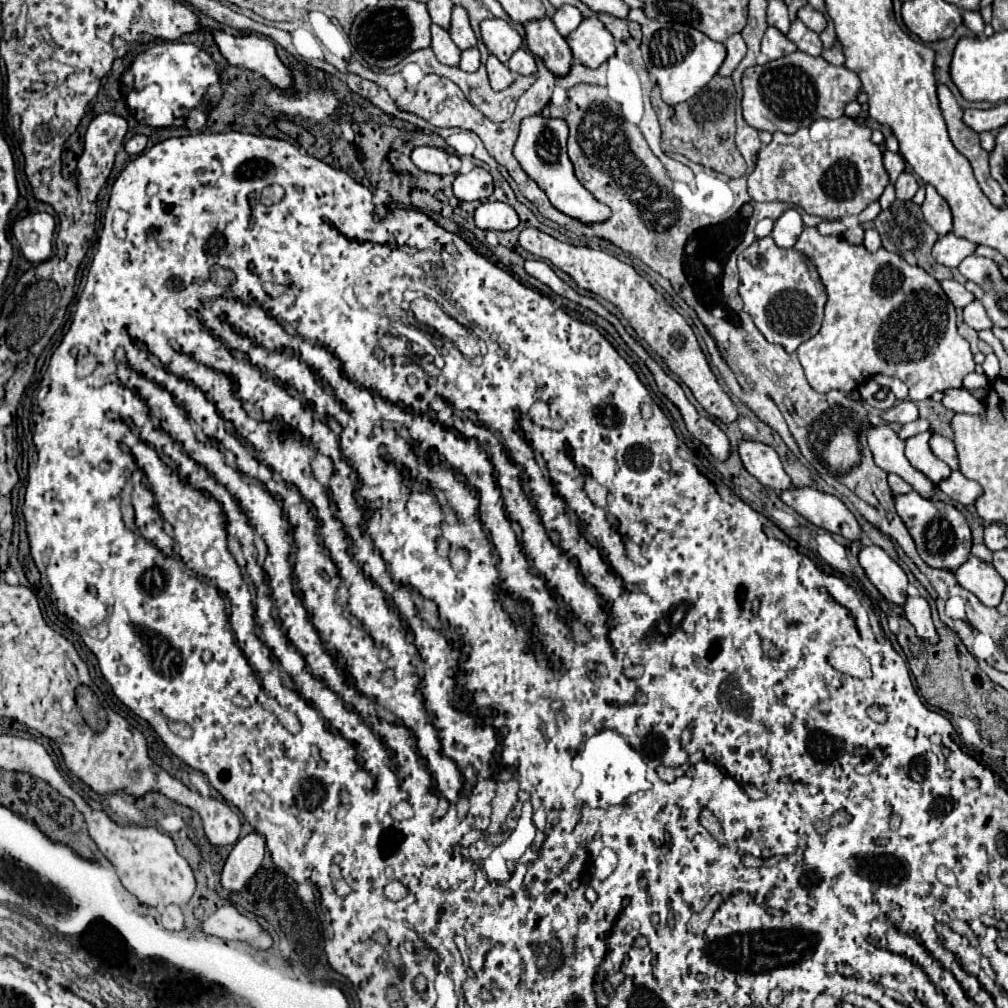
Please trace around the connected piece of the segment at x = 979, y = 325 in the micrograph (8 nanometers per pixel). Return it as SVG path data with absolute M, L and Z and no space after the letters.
M974 301L972 305L964 307L964 323L970 325L974 331L982 331L982 329L992 329L992 321L988 319L988 315L984 313L984 307L980 301Z

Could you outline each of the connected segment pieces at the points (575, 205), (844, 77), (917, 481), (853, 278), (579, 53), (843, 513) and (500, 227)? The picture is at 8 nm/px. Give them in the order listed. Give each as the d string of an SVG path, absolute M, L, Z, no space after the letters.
M542 115L526 117L520 125L520 135L514 145L514 157L518 159L520 167L526 175L536 181L536 185L548 195L550 203L562 211L564 215L578 219L584 225L604 223L612 211L608 205L596 201L596 197L576 179L574 167L566 153L566 139L568 139L568 125L560 119L544 119Z
M794 51L766 65L746 69L742 87L742 111L748 125L768 133L796 133L816 119L842 117L846 103L854 101L860 93L860 79L846 67L836 67L822 57Z
M886 423L868 427L866 437L868 437L868 447L872 451L874 463L880 469L884 469L886 473L900 475L922 497L928 499L932 495L932 489L934 489L932 481L928 481L928 477L924 477L918 469L914 469L908 463L908 459L904 455L904 441Z
M806 227L794 247L814 261L828 293L820 333L798 349L798 359L812 389L818 393L838 389L850 397L856 387L878 373L904 381L910 389L912 401L928 399L936 391L962 387L964 377L972 373L976 365L968 341L958 335L954 305L932 275L918 265L908 265L898 253L890 253L884 247L870 253L864 245L850 245L842 237L822 237L816 227Z
M596 15L584 19L578 29L568 35L566 41L572 49L574 59L590 69L600 67L604 61L608 61L608 57L616 53L614 37L608 33L608 29L604 29L604 25L600 25L600 19Z
M790 487L780 491L778 495L786 505L806 517L810 523L830 533L844 535L850 541L860 539L860 525L856 517L838 497L810 487Z
M484 201L474 211L474 223L478 229L494 229L494 231L510 231L518 227L520 219L516 211L502 201Z

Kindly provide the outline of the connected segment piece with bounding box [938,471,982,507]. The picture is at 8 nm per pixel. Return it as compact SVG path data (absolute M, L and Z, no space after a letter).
M952 471L952 477L948 477L948 481L942 481L938 487L952 501L962 503L964 507L974 505L976 499L982 495L982 487L976 481L968 481L960 471Z

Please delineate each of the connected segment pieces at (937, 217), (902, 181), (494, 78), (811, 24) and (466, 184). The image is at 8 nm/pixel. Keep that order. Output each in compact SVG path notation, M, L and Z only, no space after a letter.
M926 187L926 201L922 203L922 215L926 223L938 233L946 235L952 231L952 213L948 203L944 201L942 195L934 187Z
M908 171L900 173L900 177L896 181L896 197L906 201L906 199L912 199L916 195L916 191L918 191L918 183L916 183L914 175Z
M494 55L488 57L486 69L488 69L490 85L492 85L492 89L496 89L496 91L502 91L502 89L506 89L506 87L510 87L510 85L514 83L514 73L512 73L504 63L500 63Z
M804 5L804 7L798 11L798 19L800 19L808 29L812 29L812 31L816 31L816 33L822 33L822 31L826 29L826 17L824 17L820 11L812 9L810 5Z
M474 167L468 173L458 173L454 179L454 195L460 201L484 201L492 195L492 175L484 167Z

